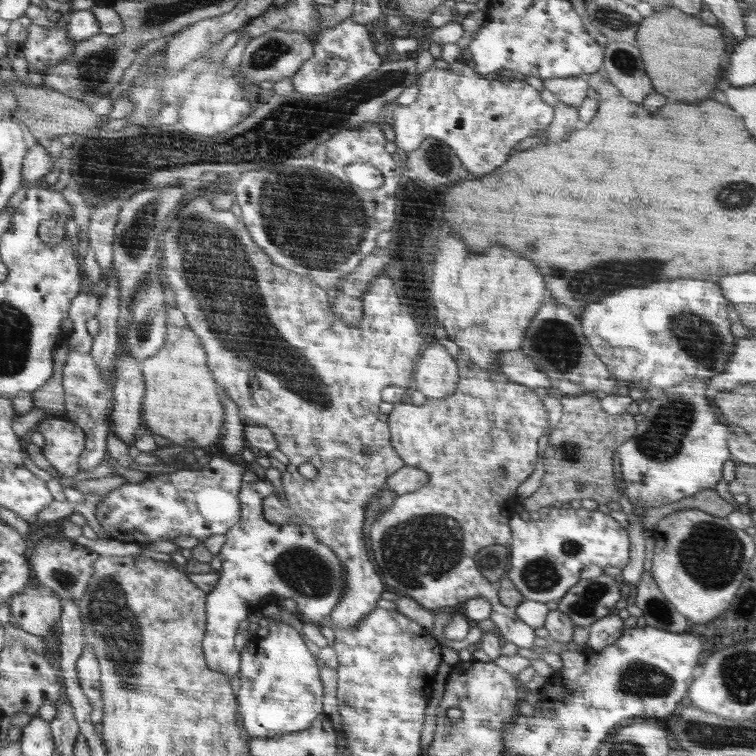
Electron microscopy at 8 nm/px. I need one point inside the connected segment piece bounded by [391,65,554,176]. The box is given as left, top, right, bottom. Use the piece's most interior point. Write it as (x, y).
(482, 120)

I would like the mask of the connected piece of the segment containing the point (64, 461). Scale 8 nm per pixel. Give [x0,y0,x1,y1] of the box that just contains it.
[37,416,87,477]

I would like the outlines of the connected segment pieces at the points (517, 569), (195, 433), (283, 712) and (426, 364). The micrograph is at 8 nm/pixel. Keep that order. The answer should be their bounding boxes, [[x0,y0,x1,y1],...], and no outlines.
[[506,507,631,603],[143,305,224,450],[238,621,324,737],[414,343,459,400]]

